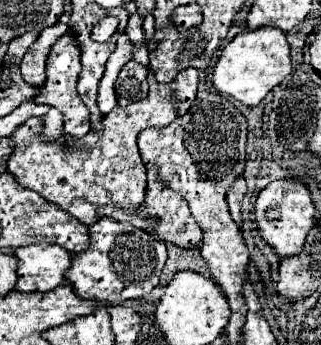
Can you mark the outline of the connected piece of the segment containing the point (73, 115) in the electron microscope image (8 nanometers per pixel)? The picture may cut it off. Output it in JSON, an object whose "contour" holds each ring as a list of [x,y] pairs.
{"contour":[[[67,31],[63,37],[59,37],[47,57],[47,81],[43,83],[39,95],[35,97],[35,103],[47,103],[51,107],[57,107],[63,117],[65,117],[65,133],[73,137],[83,137],[89,133],[91,123],[89,123],[89,111],[87,105],[79,99],[77,93],[77,77],[81,71],[81,47],[75,41],[75,33]]]}

